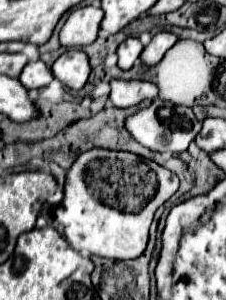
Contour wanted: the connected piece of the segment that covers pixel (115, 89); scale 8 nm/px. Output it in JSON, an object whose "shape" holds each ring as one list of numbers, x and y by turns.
{"shape":[[113,79,111,81,111,103,115,107,133,107,143,99,153,99,157,95,157,85,139,79]]}

